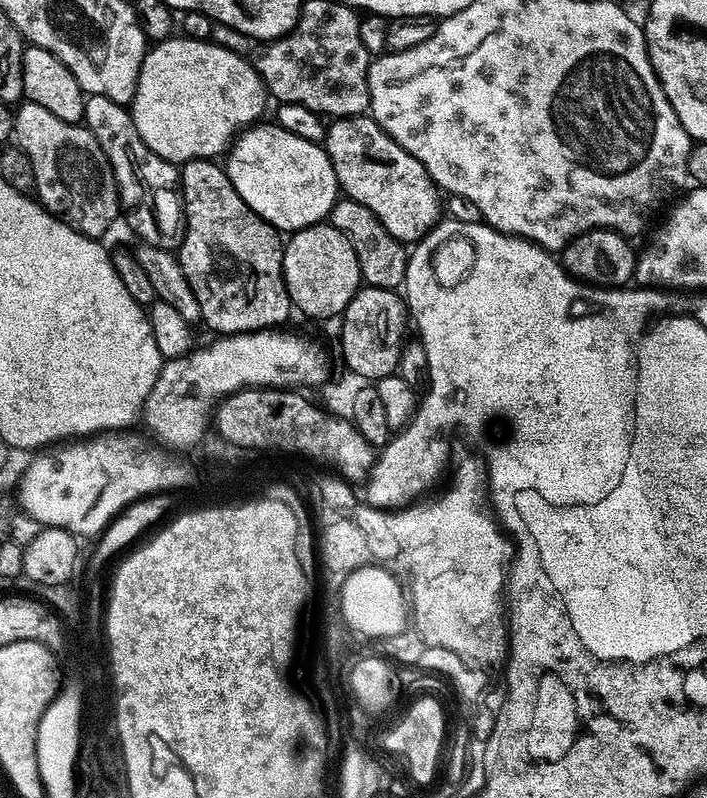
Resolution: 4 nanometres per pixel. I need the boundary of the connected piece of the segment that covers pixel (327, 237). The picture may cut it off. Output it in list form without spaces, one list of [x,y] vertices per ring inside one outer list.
[[[331,222],[311,224],[291,233],[284,246],[284,285],[297,313],[312,320],[343,316],[350,298],[362,287],[358,254],[346,242],[346,234]]]

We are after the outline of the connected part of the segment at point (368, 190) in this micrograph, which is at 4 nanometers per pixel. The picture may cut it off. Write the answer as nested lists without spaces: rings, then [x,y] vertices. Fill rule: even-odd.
[[[371,115],[333,119],[327,125],[322,147],[334,166],[341,193],[349,200],[362,202],[405,246],[415,245],[441,219],[442,196],[422,162],[402,150]]]

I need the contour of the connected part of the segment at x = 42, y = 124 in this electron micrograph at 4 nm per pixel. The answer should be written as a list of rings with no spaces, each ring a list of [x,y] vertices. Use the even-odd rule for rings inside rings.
[[[24,102],[15,109],[12,130],[15,147],[21,148],[34,166],[35,195],[39,203],[43,204],[53,216],[69,224],[74,231],[93,238],[103,237],[103,232],[119,216],[121,219],[120,188],[116,185],[114,170],[102,146],[98,146],[94,134],[90,134],[90,130],[84,127],[83,123],[62,122],[62,118],[54,118],[54,114],[50,114],[50,110],[45,110],[43,106]]]

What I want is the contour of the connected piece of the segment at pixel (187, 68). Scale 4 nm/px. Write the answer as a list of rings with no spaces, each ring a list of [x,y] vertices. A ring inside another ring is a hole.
[[[176,34],[153,43],[145,51],[130,111],[134,126],[138,126],[138,134],[142,134],[142,142],[146,142],[146,146],[150,146],[158,158],[183,166],[192,160],[223,157],[231,149],[238,134],[253,127],[263,117],[260,115],[267,104],[270,104],[270,97],[256,72],[255,63],[249,57],[234,54],[234,50],[226,50],[215,42]]]

